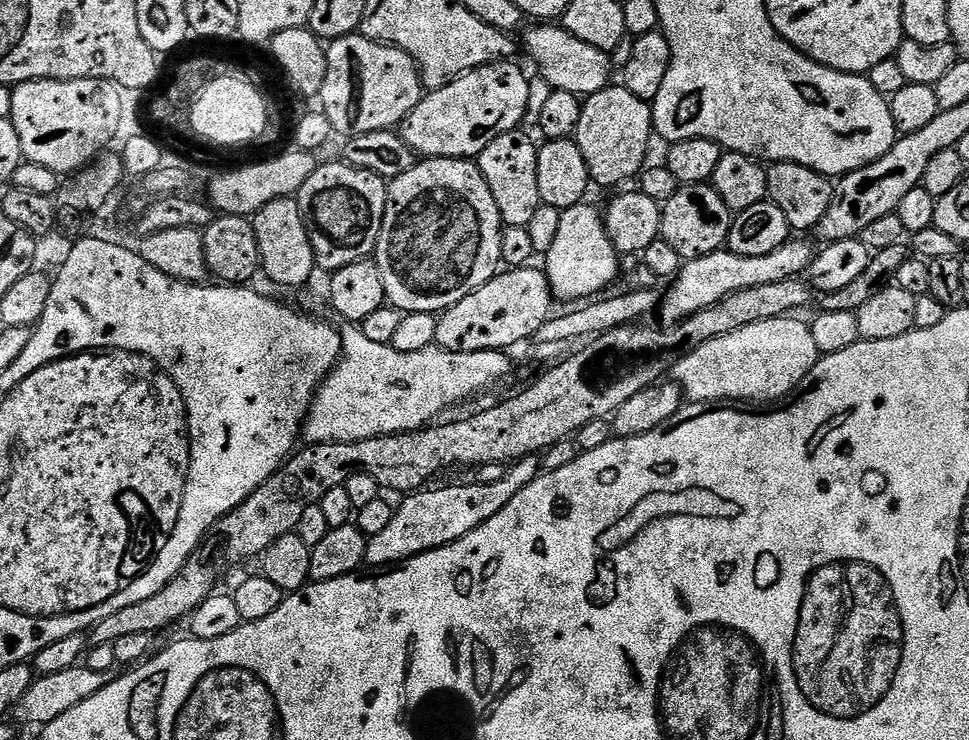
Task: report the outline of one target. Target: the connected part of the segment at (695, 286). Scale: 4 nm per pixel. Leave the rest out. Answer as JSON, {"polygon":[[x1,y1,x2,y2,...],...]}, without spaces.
{"polygon":[[789,238,778,250,770,250,770,254,747,256,734,254,727,250,711,252,693,260,681,263,680,273,667,285,663,293,658,315,665,325,680,324,698,314,698,310,706,310,706,306,714,306,730,294,738,290,746,290,750,286,768,286,770,282,782,282,805,275,814,255,814,248,804,238]]}

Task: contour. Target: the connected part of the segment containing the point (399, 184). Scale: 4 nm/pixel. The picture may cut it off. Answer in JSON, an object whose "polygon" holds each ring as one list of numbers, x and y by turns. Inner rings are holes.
{"polygon":[[424,158,421,159,406,174,394,178,388,184,388,201,384,211,384,221,380,237,376,243,374,259,378,270,382,274,382,286,384,287,384,299,391,307,399,312,431,312,439,314,445,312,450,306,462,302,474,290,478,290,486,282,490,282,501,271,502,261,502,234,504,228,498,214,498,206,494,206,494,194,490,194,490,186,486,186,486,178,480,172,479,167,471,159,466,160,445,160,443,158]]}

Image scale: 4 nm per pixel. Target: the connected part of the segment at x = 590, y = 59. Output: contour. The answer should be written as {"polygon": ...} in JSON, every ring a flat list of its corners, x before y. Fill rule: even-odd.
{"polygon":[[536,22,533,25,524,36,524,44,522,40,522,48,528,51,529,58,540,67,549,89,566,90,575,96,587,98,613,83,613,57,609,53,598,50,598,46,586,46,582,38,574,38,574,34,570,34,559,23]]}

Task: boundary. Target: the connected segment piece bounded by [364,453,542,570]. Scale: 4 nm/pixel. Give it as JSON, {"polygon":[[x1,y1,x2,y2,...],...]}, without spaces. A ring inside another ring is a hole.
{"polygon":[[536,453,515,461,499,482,471,482,472,484,468,485,448,486,436,490,426,488,405,495,401,499,404,501,401,502,400,508,398,504,393,511,387,526,380,533,368,537,364,559,373,569,380,570,385,566,402,564,420,552,452,544,507,506,526,485,536,480,541,472,541,455]]}

